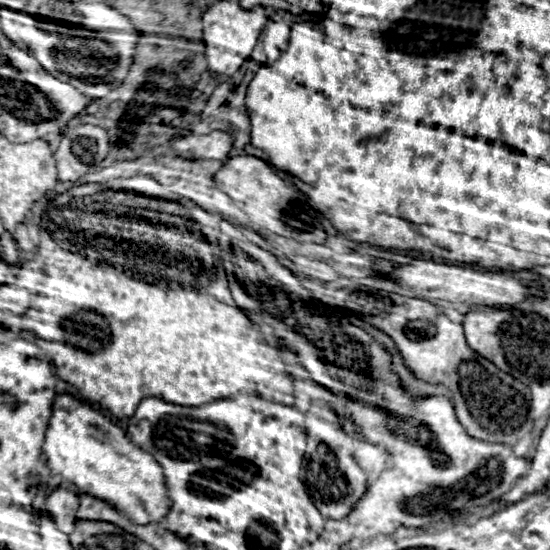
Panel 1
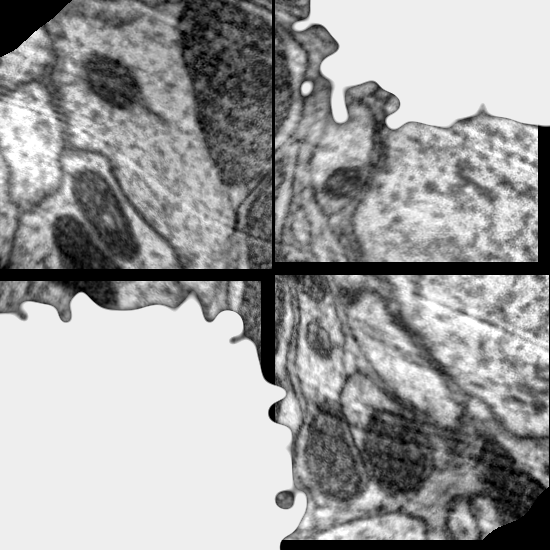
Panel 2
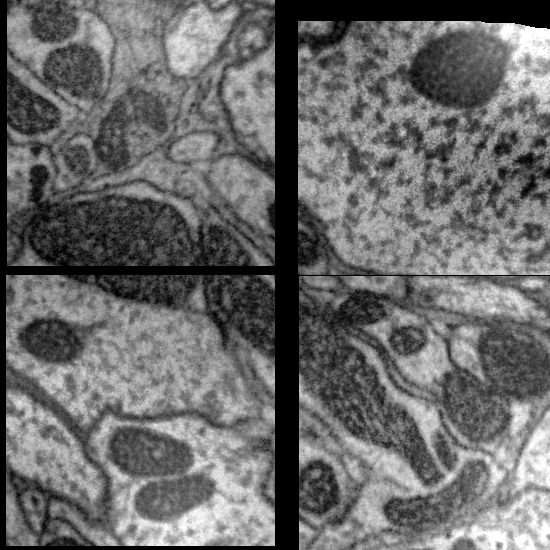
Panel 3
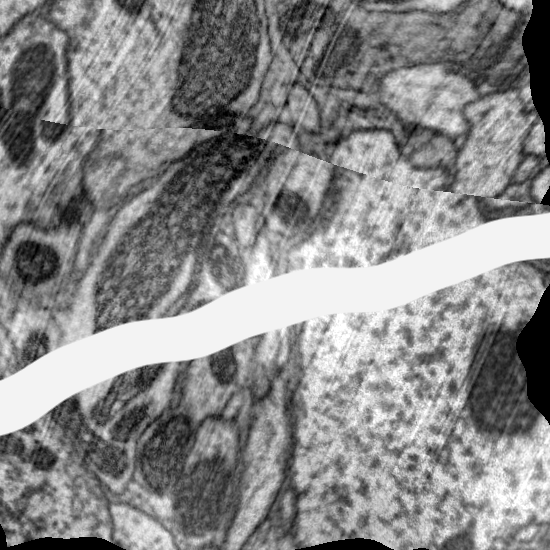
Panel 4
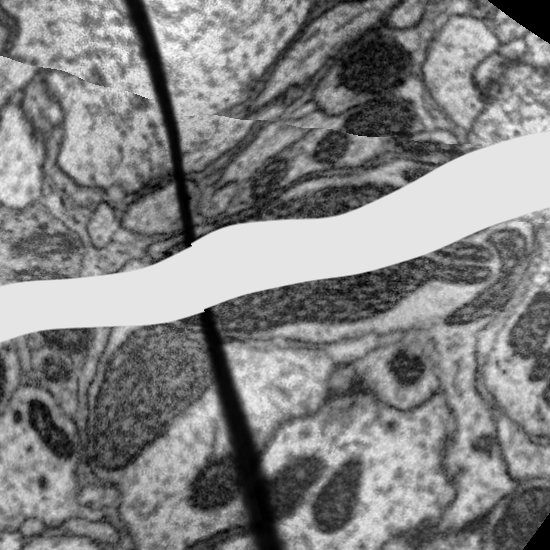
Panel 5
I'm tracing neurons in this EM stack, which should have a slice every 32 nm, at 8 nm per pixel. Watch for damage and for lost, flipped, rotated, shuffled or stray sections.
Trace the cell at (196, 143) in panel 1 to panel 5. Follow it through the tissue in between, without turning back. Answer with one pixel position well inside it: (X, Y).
(104, 226)

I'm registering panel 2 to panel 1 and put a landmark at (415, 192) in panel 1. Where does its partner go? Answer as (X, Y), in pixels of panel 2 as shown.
(454, 249)

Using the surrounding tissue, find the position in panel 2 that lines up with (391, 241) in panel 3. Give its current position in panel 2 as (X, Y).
(414, 247)

